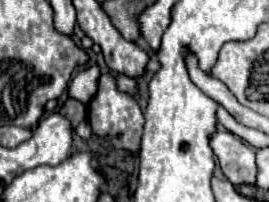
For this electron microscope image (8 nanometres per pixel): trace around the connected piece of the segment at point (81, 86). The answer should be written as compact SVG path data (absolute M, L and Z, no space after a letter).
M90 64L86 70L80 70L72 82L70 82L70 88L68 88L68 94L76 100L80 100L82 104L88 104L96 90L98 90L98 78L100 78L100 68L98 64Z

